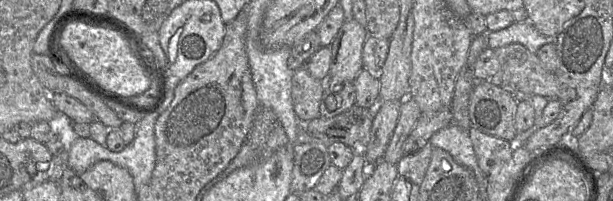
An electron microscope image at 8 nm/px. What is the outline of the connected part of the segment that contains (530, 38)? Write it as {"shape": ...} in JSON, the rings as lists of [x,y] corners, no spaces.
{"shape":[[[530,22],[513,23],[505,29],[488,32],[487,36],[490,49],[519,43],[531,53],[537,53],[543,45],[554,42],[555,38],[541,34]]]}

